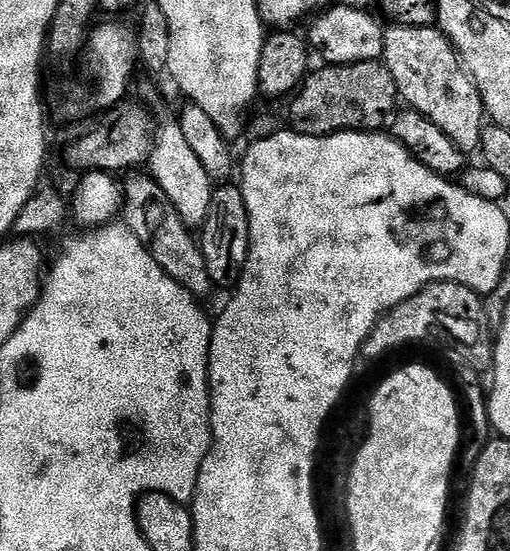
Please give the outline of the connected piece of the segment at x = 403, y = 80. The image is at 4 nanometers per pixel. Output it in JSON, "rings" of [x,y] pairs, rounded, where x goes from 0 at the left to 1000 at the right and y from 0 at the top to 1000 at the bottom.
{"rings":[[[767,45],[753,65],[753,94],[747,111],[757,114],[761,131],[776,145],[786,183],[806,200],[829,207],[839,220],[855,225],[886,261],[910,276],[931,270],[945,256],[949,201],[945,176],[914,127],[890,83],[851,47]]]}

